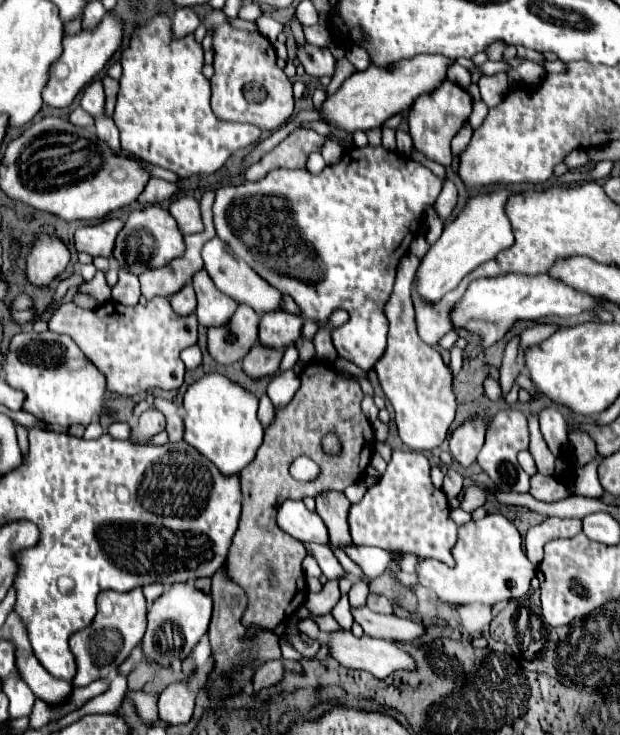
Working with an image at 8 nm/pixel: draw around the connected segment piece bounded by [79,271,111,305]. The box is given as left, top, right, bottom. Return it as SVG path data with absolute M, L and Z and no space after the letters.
M97 271L91 281L87 281L85 285L79 287L79 293L91 295L91 297L97 301L97 305L107 303L107 301L111 299L111 289L109 289L109 285L107 285L107 281L105 281L105 273Z

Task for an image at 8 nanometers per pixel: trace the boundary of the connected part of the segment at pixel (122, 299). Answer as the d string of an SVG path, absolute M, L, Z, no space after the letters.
M119 271L119 283L113 287L113 299L123 305L137 305L141 297L139 281L135 275L127 275L127 271Z

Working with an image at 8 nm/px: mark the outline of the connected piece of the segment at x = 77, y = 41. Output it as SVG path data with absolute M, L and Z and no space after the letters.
M111 11L97 23L93 29L81 29L75 35L63 39L63 55L52 65L49 83L42 91L42 99L49 107L69 107L75 95L109 63L113 53L121 47L123 41L123 19Z

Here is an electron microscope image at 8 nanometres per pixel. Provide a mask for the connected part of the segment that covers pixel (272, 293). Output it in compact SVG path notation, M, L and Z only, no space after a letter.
M213 237L209 243L203 245L203 253L201 253L203 261L205 261L205 269L209 273L209 277L215 281L215 285L229 295L231 299L235 299L237 303L245 303L249 307L253 307L255 311L259 311L261 315L267 311L275 311L281 309L281 293L275 291L275 287L271 287L263 277L255 275L255 271L251 271L251 267L247 267L247 263L243 263L241 259L237 259L231 253L231 247L227 243L223 243L219 237Z

